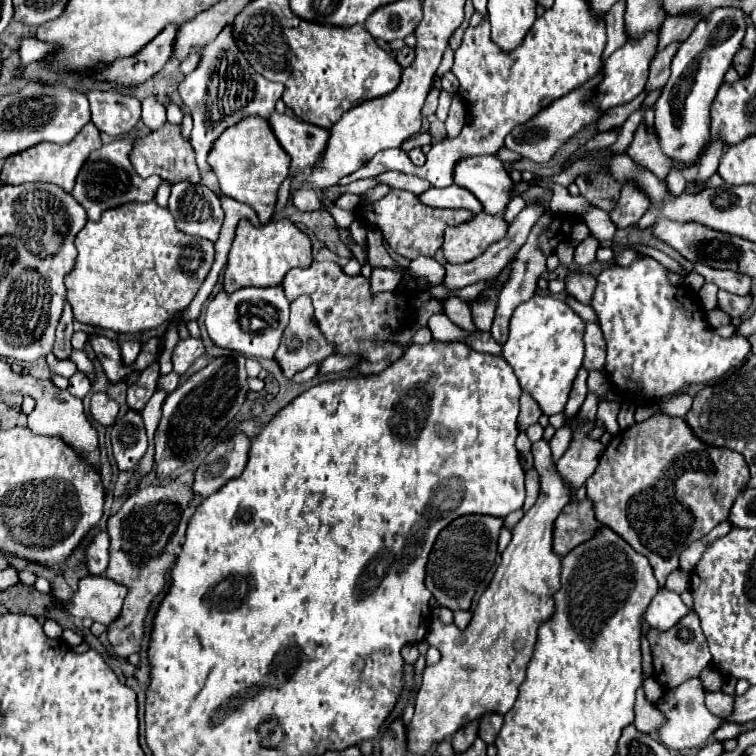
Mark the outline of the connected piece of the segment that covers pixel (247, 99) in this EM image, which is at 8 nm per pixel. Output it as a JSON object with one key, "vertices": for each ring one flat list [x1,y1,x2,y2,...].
{"vertices":[[233,23,223,27,223,31,207,43,201,51,201,61,197,69,179,83,179,95,183,103,189,107,193,117,193,131,191,131,191,145,197,153,197,165,203,171,209,171,207,155,217,141,217,137,227,129,239,123,245,117,251,115,269,115,275,111,275,101,283,93,281,83,267,81,263,75,259,75,249,61,239,51,235,39,233,39]]}

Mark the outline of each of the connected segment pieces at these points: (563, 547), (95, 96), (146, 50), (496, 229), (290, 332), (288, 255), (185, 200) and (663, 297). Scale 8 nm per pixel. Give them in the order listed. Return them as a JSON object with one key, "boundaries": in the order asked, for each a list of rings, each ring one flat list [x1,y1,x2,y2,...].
{"boundaries":[[[589,497,583,501,571,501,555,521,553,531,553,551,559,557,565,557,569,551,573,551,575,545,581,545,589,539,593,539,603,525,595,519,593,503]],[[89,91,87,99,91,103,93,123,99,131,107,135,129,133,141,117,141,101,117,91]],[[165,27,151,43,147,43,147,47,143,47,143,51,139,51,139,55,133,55,131,59,113,61,111,67,91,79,117,81,123,85,139,85,151,79,157,71,163,69,163,65,173,55,177,31,179,27]],[[479,213,471,221,447,227,445,241,443,241,443,253,447,263,467,263,479,257,491,243,501,241,507,233,507,221,501,215,487,215]],[[301,295,299,299,291,301,291,321,289,321,289,325,287,325,287,329,283,333,283,339,279,343,279,349,275,353,275,359,279,361,285,377,291,379,295,373,303,371,311,363,323,361,333,353,335,353,335,347,331,347,331,343,327,343,327,337,319,331,319,325,315,323,311,299,307,299,307,295]],[[279,217,267,225,255,227,251,221,241,219,235,231,235,241,229,251,229,263,223,273,223,289,227,293,239,287,273,287,281,285,285,273,293,267,309,267,311,241,287,217]],[[177,183,171,187,169,211,179,231,217,241,223,225,223,209,213,191,201,185]],[[651,257,639,259,635,265,629,267,609,267,597,279,597,289,591,307,597,309,599,323,607,341,607,373,627,377,619,379,619,382,628,383,628,394,634,401,638,401,641,392,649,399,659,399,675,395,691,383,709,383,713,379,719,379,727,371,739,367,751,351,751,345,745,337,723,339,713,333,701,313,689,315,683,307,679,307,675,295,677,289,669,283,667,269]]]}

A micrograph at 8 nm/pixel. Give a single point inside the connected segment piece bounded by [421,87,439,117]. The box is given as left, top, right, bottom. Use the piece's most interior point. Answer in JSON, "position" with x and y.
{"position":[430,105]}

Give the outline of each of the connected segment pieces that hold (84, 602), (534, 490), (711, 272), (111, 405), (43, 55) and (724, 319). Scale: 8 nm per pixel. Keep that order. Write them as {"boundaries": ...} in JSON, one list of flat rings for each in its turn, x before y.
{"boundaries":[[[87,575,79,581,79,587,77,591,73,593,73,597,69,599,69,603,65,603,65,611,73,617,79,617,79,619,85,619,89,617,91,621,97,621,97,623,103,623,103,625,109,625,115,621,115,617,119,615,121,611,121,605,123,605,123,599,127,595,127,589,107,577,95,577,95,575]],[[531,469,525,475,525,505,523,505,525,511,537,501,537,495,539,495,539,475,535,469]],[[695,263,695,271,699,275,703,275,705,281,711,281,719,289,725,289,733,295,747,295,751,289,751,277,739,275,735,271,719,271,719,269,711,269,703,263]],[[95,393,91,397,91,403,89,403,89,409,91,409,91,415,97,423,101,423,103,427,109,427,115,417,117,417,117,411,119,411,119,405,109,399,105,393]],[[21,37,19,39,19,55,21,55,21,65,29,65,33,61,45,61,51,55,51,43,43,43,37,37]],[[718,308,706,312,706,318,709,325,713,328,731,323,731,317]]]}

